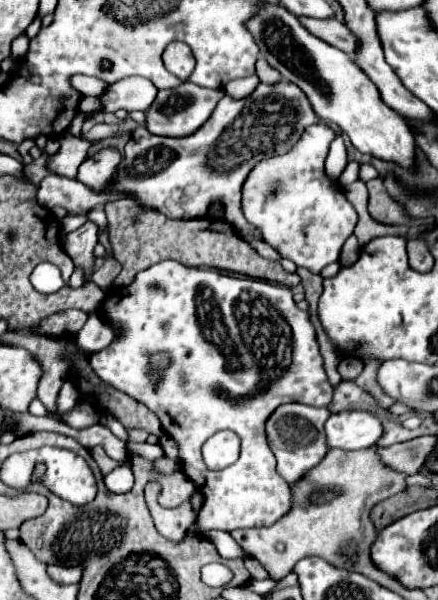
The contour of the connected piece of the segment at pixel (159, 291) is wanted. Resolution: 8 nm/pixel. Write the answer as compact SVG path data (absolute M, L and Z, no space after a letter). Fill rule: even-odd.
M160 261L146 271L140 271L130 287L110 291L102 303L102 313L106 319L122 323L126 335L120 343L114 339L108 349L92 353L88 363L104 383L128 393L154 411L162 421L162 429L178 441L184 473L194 481L198 493L206 497L196 519L198 529L206 533L212 529L234 531L242 527L264 527L286 515L292 509L292 491L276 471L276 459L268 447L264 425L270 413L284 403L326 407L332 403L334 395L334 387L328 383L322 355L318 351L316 329L310 315L294 303L292 291L278 283L232 277L216 269L184 267L178 261ZM200 311L218 311L216 315L220 315L226 325L228 339L224 339L224 333L204 333ZM155 353L168 353L170 357L170 365L162 372L160 381L154 381L149 375L149 357ZM222 429L230 429L242 439L240 459L222 471L210 471L202 461L200 447L208 437Z

